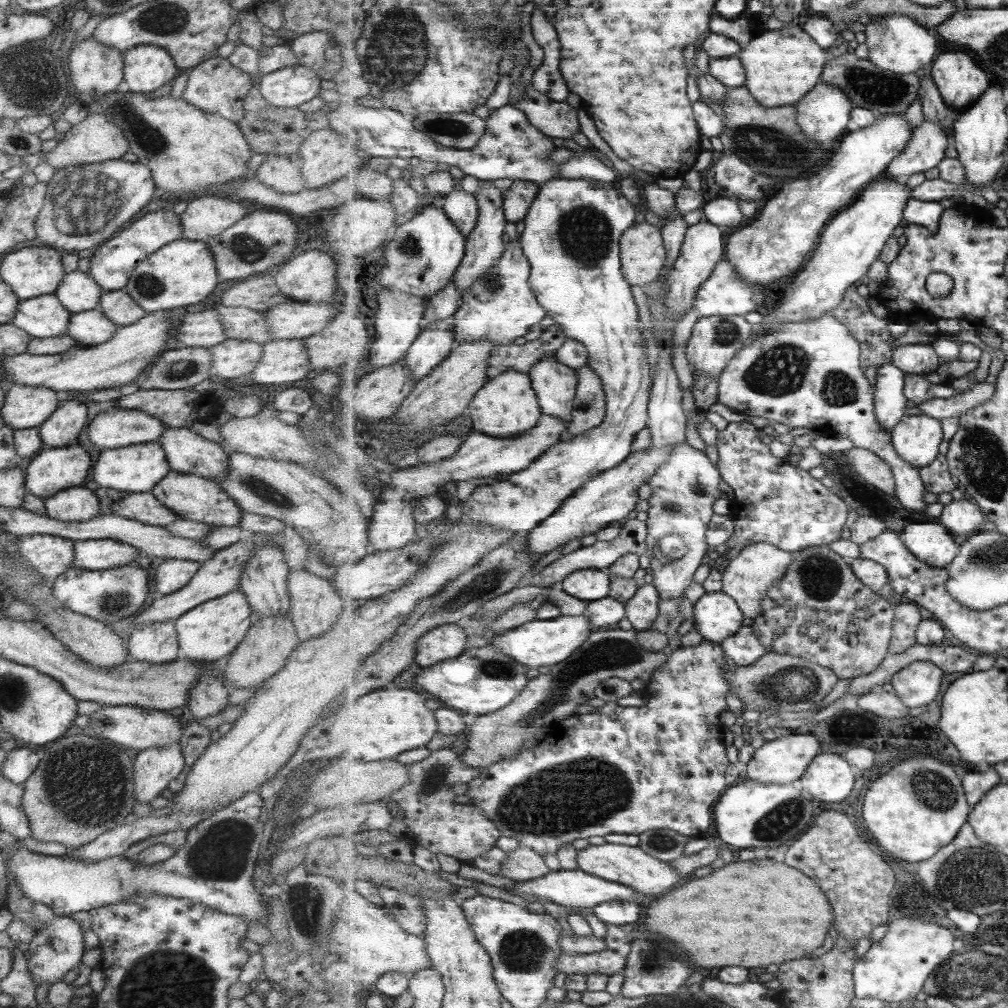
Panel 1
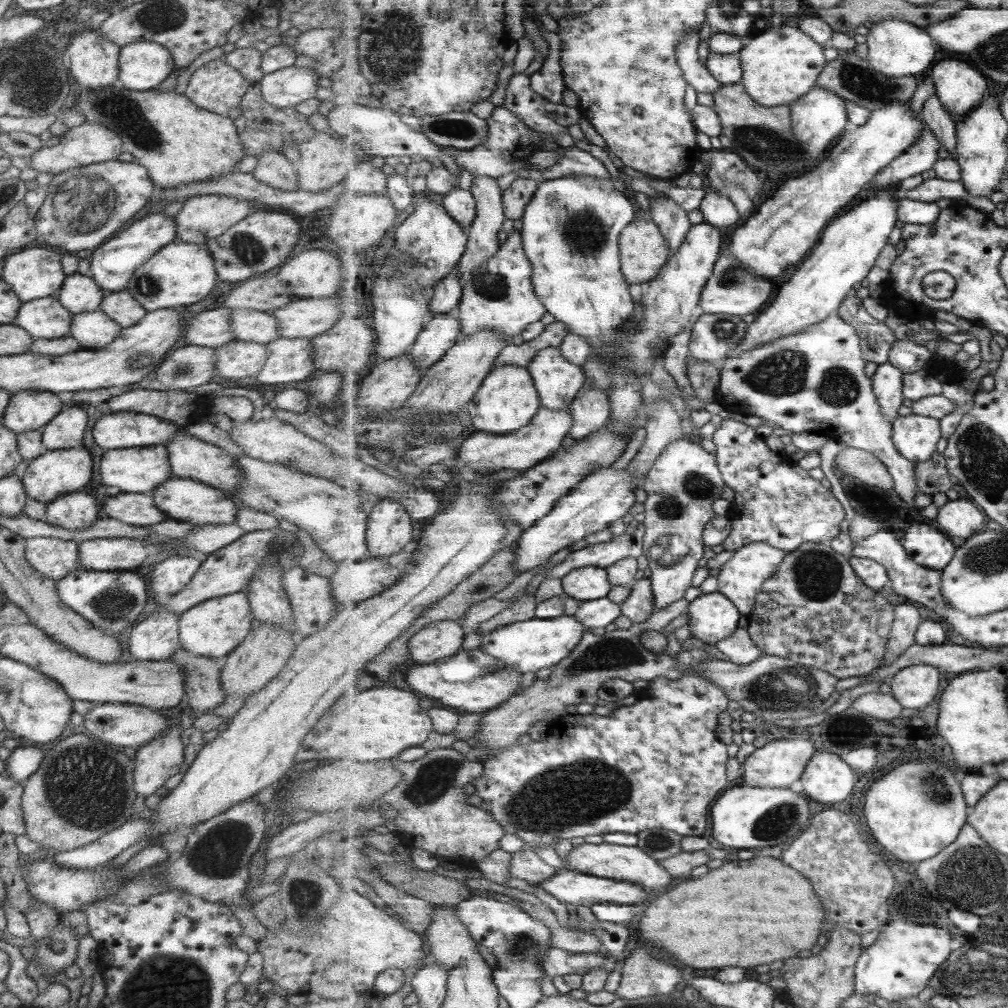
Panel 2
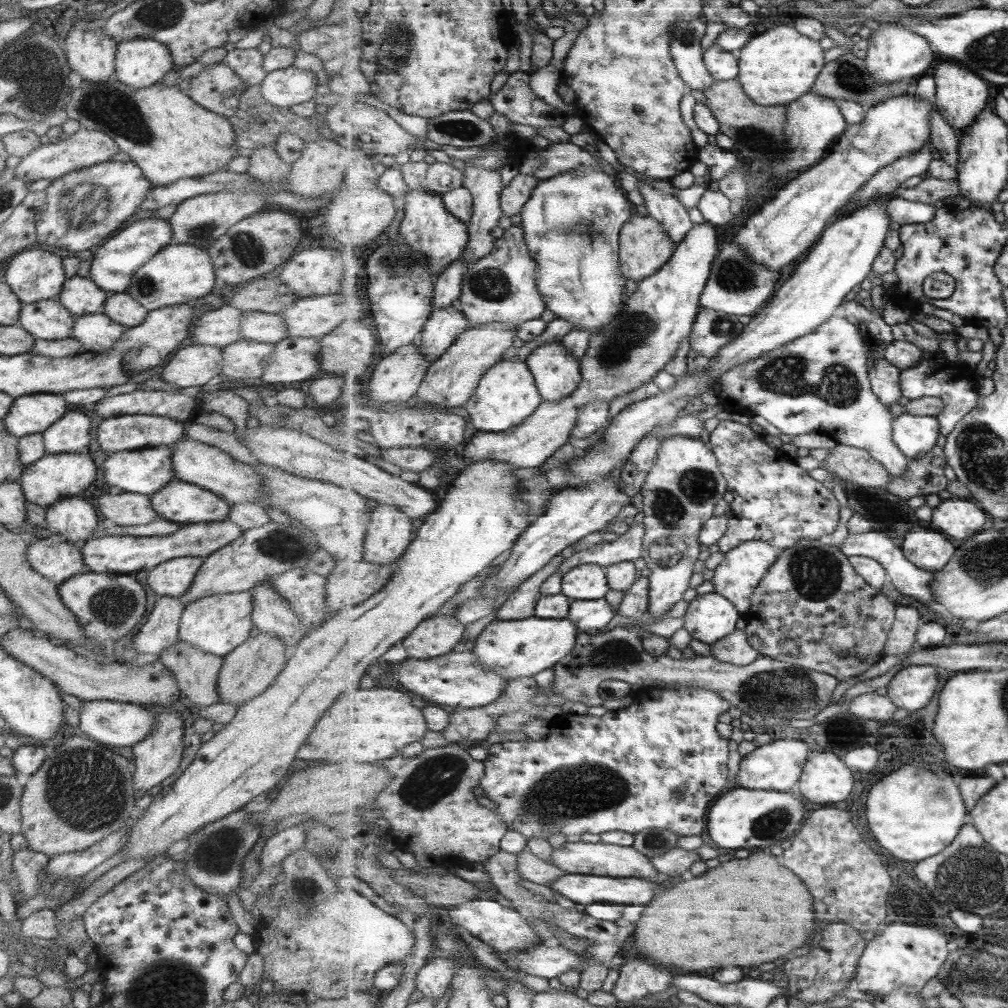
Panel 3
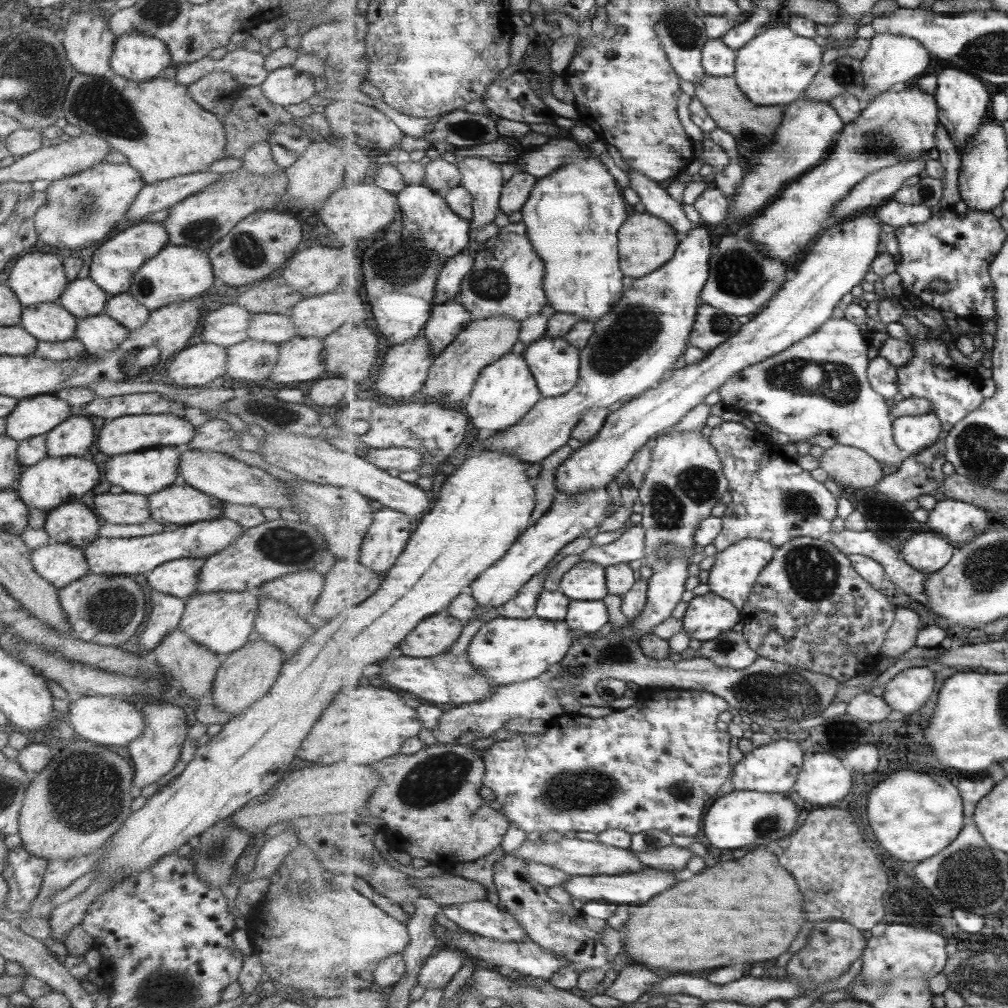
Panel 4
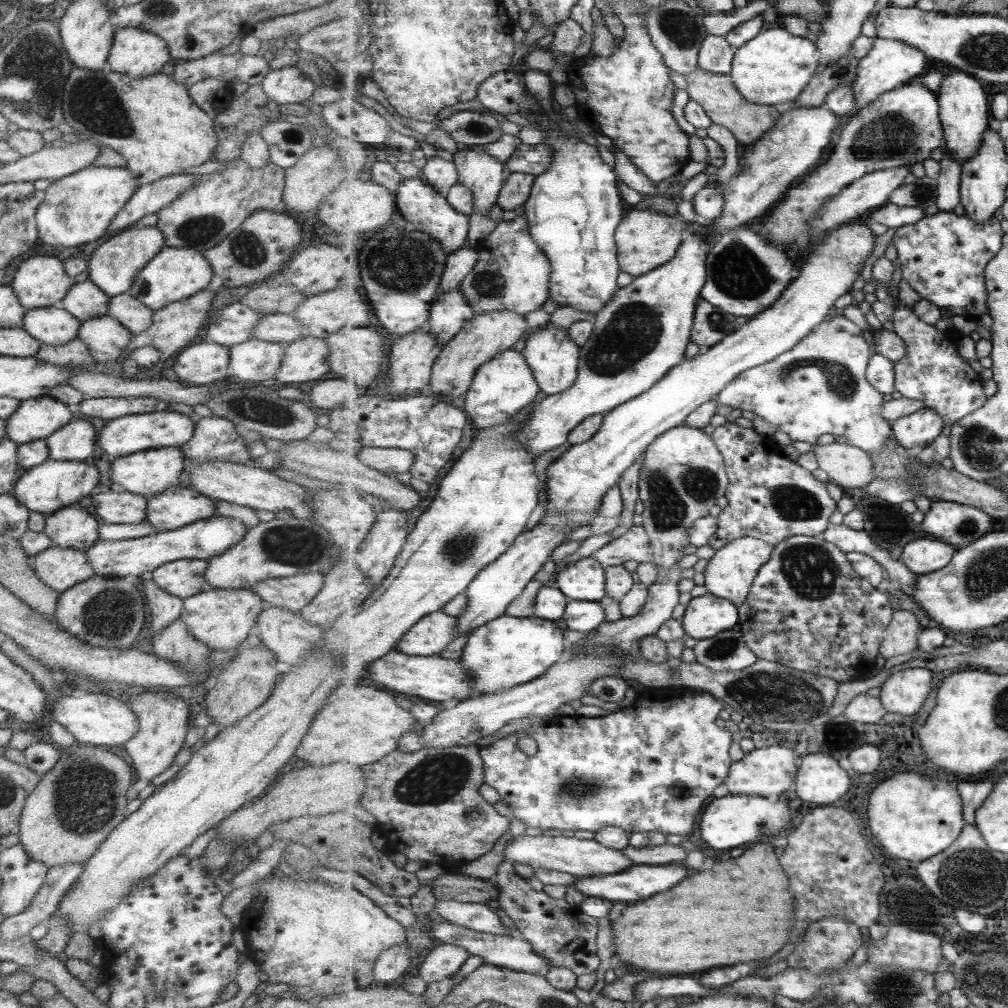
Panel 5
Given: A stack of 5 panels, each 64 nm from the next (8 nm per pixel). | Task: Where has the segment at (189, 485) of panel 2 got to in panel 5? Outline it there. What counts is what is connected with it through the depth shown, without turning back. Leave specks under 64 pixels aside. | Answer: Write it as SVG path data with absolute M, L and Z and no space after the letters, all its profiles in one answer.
M178 488L148 496L145 521L155 530L173 530L215 514L215 501L195 489Z

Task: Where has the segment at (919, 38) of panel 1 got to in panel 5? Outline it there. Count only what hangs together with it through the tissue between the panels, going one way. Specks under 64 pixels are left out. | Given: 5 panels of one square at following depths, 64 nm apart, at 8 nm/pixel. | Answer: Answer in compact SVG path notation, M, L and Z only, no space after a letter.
M877 36L873 49L869 51L869 54L865 56L865 58L860 59L859 68L857 70L857 82L855 82L853 86L855 93L855 110L853 110L851 114L847 114L847 116L839 116L839 126L835 128L833 138L837 140L839 134L843 132L844 126L851 121L854 114L869 105L869 103L873 103L873 101L883 95L884 92L891 92L901 85L907 85L913 81L915 76L923 74L923 70L925 70L925 66L927 66L927 60L929 60L929 57L923 51L920 51L917 47L913 47L913 45L909 43Z

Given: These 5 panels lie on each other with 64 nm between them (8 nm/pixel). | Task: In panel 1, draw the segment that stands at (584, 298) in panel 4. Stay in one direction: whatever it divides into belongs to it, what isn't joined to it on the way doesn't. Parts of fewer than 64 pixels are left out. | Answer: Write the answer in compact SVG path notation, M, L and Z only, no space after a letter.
M561 177L540 186L539 194L524 221L526 228L521 233L520 242L524 254L532 264L530 284L548 315L555 323L563 326L566 338L582 342L587 348L588 366L601 377L606 392L607 415L603 424L574 435L568 441L555 443L525 470L505 475L494 483L477 486L470 497L459 502L461 512L465 512L467 516L465 522L477 528L501 528L516 534L532 533L571 499L577 489L582 489L589 479L621 464L631 455L637 434L641 430L647 430L648 406L654 379L644 348L639 306L633 296L633 286L624 276L620 244L625 232L636 224L635 216L638 211L615 183Z

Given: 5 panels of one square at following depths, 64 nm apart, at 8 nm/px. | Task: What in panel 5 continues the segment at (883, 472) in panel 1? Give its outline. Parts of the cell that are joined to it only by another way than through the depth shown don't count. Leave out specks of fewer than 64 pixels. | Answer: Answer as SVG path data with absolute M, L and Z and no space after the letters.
M850 443L817 444L812 450L818 466L841 488L867 487L875 477L872 457L864 449Z

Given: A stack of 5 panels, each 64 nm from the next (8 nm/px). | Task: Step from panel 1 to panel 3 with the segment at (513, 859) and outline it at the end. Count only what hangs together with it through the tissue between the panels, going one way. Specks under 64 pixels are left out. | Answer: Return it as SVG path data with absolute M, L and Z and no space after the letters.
M528 849L519 855L519 867L517 867L517 870L525 880L548 887L566 873L557 865L538 858Z

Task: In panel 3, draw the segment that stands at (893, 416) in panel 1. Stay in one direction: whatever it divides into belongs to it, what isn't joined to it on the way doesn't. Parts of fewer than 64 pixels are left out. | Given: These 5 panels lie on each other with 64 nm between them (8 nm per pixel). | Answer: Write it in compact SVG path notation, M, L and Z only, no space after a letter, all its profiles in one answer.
M886 358L872 361L870 372L872 389L880 396L881 402L887 406L897 404L901 398L901 369L893 366Z

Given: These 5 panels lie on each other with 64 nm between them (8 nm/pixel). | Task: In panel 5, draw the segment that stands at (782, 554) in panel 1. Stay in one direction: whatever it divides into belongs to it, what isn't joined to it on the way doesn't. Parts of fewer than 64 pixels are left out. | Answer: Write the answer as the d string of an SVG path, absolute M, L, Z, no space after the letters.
M745 536L729 542L721 550L715 551L715 554L709 559L704 572L704 585L707 592L733 601L733 604L738 607L745 604L760 568L769 562L773 548L772 544L764 540Z

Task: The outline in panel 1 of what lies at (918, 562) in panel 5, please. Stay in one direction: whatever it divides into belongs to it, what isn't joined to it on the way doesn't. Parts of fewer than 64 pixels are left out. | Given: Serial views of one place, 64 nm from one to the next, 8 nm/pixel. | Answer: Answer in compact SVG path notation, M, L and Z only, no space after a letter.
M919 520L907 526L901 539L917 559L933 567L948 567L960 551L960 544L955 542L953 534L941 523Z

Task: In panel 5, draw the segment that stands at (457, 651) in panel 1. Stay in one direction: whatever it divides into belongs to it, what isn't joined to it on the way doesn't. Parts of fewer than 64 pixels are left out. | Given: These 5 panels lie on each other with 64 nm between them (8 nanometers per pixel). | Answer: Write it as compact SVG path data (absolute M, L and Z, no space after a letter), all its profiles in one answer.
M441 610L433 612L417 621L397 642L395 650L409 656L433 656L441 654L456 640L459 619Z

